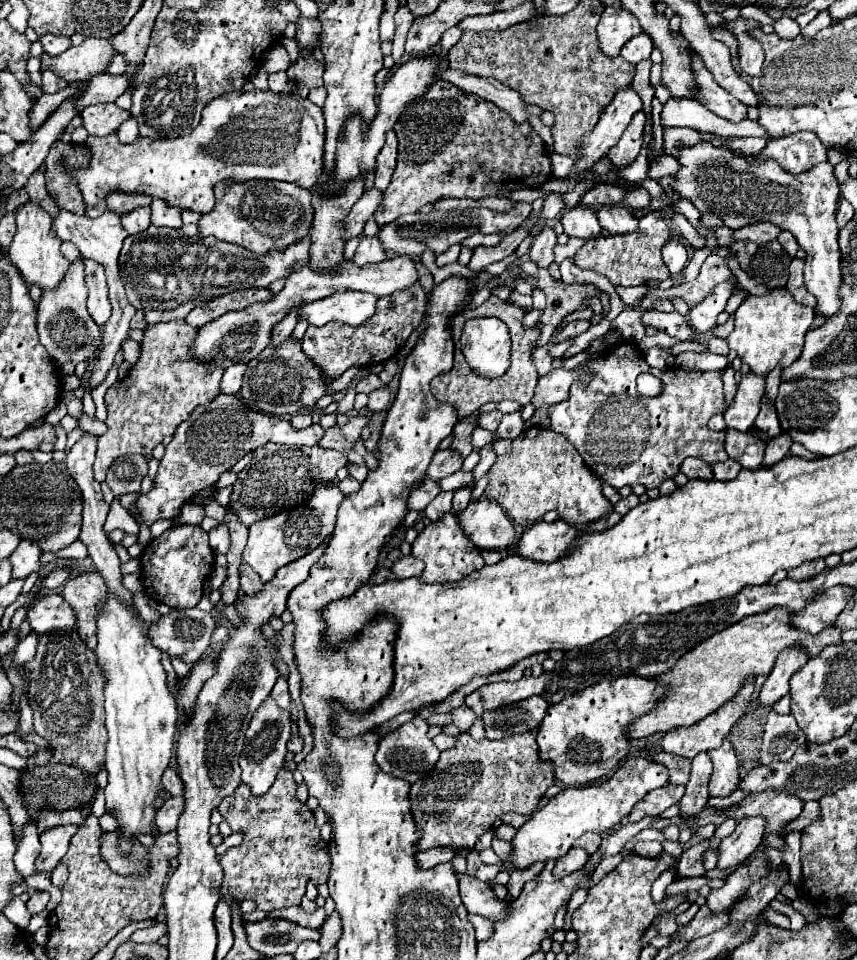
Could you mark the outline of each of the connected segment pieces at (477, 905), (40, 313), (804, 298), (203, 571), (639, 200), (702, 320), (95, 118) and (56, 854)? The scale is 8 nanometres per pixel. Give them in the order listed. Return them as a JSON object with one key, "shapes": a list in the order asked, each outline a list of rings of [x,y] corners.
{"shapes":[[[[461,874],[459,890],[461,890],[463,904],[467,906],[467,910],[471,914],[487,916],[493,922],[507,920],[511,916],[511,902],[499,900],[487,882],[481,882],[477,878],[469,878],[469,876]]],[[[77,258],[71,262],[71,270],[67,272],[67,278],[63,280],[63,286],[59,290],[49,290],[41,296],[41,302],[37,304],[37,332],[41,346],[47,350],[49,358],[63,366],[67,362],[79,364],[97,358],[101,348],[101,328],[93,322],[93,318],[87,312],[85,300],[87,300],[87,288],[83,282],[83,258]]],[[[795,258],[789,266],[789,282],[785,286],[793,298],[799,302],[799,304],[805,304],[805,306],[815,306],[815,296],[811,296],[807,290],[805,290],[805,284],[803,284],[803,260]]],[[[175,524],[165,530],[159,538],[145,546],[141,556],[141,574],[145,592],[155,602],[167,604],[169,608],[191,608],[197,606],[203,596],[203,584],[213,572],[215,558],[209,546],[207,532],[201,526]]],[[[637,188],[635,194],[631,194],[631,198],[627,198],[625,204],[631,206],[631,208],[635,208],[635,210],[643,210],[643,208],[649,208],[651,196],[649,196],[649,192],[645,188]]],[[[723,284],[723,286],[715,288],[715,294],[705,298],[699,306],[691,308],[689,324],[695,330],[695,334],[705,334],[711,328],[715,328],[715,320],[725,310],[729,296],[731,296],[731,286]]],[[[107,102],[107,104],[91,104],[87,110],[81,112],[83,126],[93,136],[103,136],[121,126],[121,122],[127,118],[127,110],[121,110],[119,106]]],[[[59,826],[53,830],[47,830],[41,834],[41,854],[35,862],[35,872],[53,872],[55,866],[61,862],[61,858],[67,852],[71,836],[77,832],[75,826]]]]}

